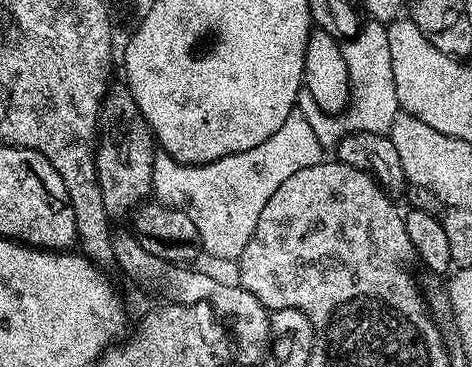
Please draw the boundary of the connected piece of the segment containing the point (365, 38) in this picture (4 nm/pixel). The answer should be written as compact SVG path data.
M375 20L365 21L354 38L347 39L342 46L350 87L350 105L339 115L341 131L365 130L371 134L391 135L394 120L402 113L394 86L393 65L390 60L387 25Z

